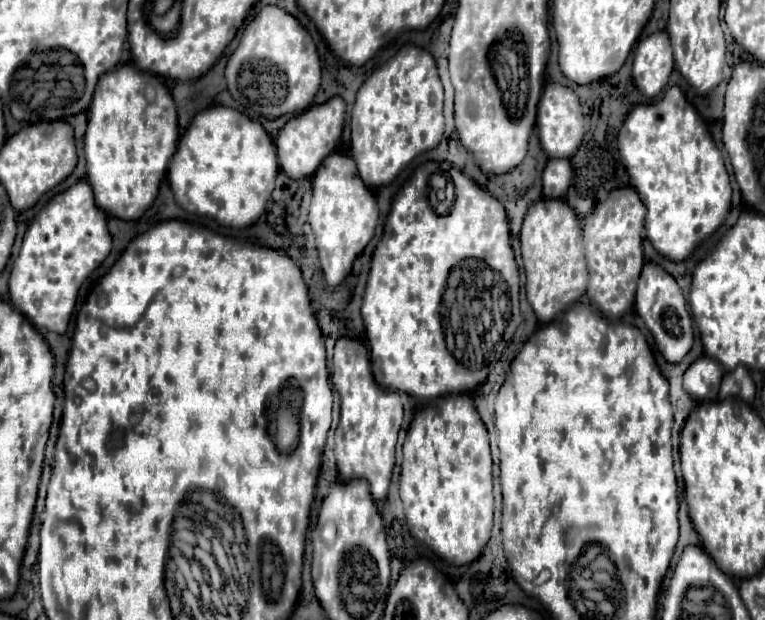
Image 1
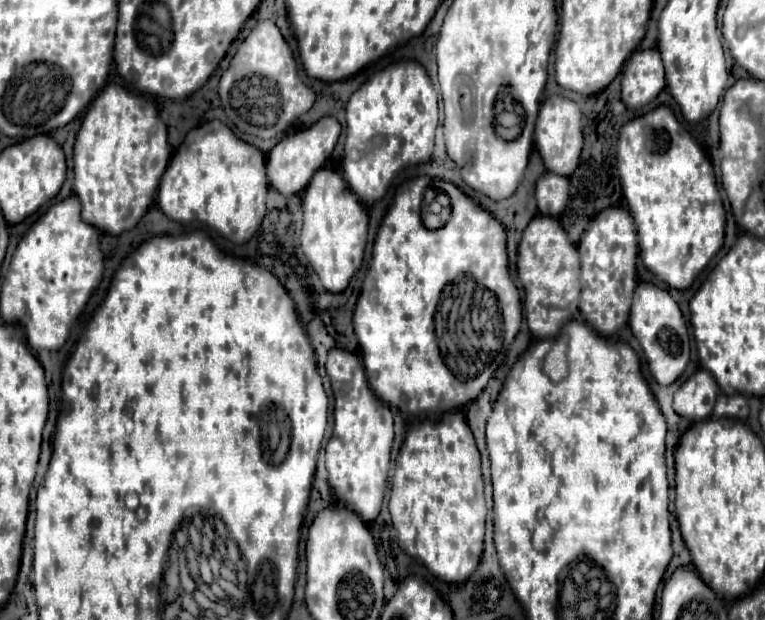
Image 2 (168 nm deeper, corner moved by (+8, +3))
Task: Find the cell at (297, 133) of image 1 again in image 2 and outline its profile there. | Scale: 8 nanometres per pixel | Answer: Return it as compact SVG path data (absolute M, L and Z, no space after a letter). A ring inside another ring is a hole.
M327 115L321 117L317 123L313 123L311 127L297 131L297 133L287 133L271 151L269 151L269 159L267 159L267 177L271 187L275 187L279 193L283 195L291 195L291 193L299 193L307 187L307 181L313 177L315 169L323 167L323 163L329 159L329 155L333 153L333 147L339 139L341 133L341 125L335 117Z

